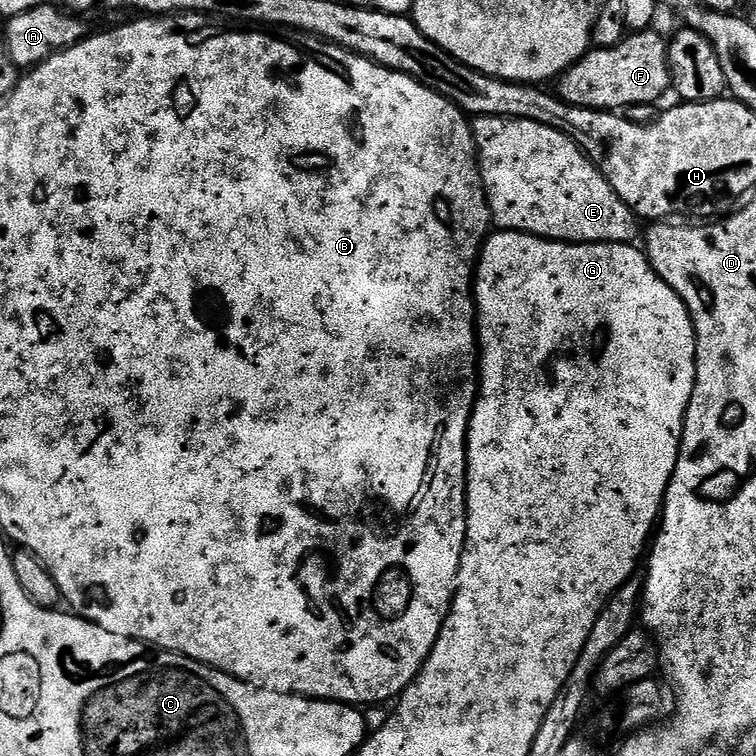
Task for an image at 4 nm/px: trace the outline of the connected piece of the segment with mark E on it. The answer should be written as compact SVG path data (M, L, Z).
M478 116L471 121L472 137L476 139L476 158L480 165L480 177L484 183L484 194L488 197L488 209L492 211L492 224L506 232L525 232L531 236L541 236L547 240L561 240L567 244L627 244L635 241L638 217L626 207L622 198L614 194L610 182L596 169L588 155L566 134L550 126L542 126L529 120L503 120L497 116Z

